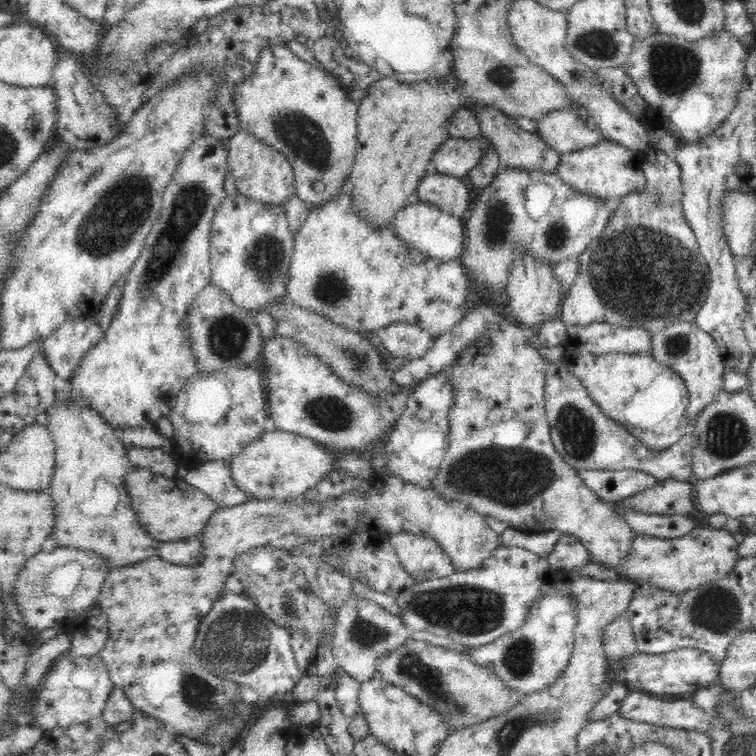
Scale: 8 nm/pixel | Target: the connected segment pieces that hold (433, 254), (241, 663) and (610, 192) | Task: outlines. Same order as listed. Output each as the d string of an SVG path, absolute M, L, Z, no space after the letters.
M414 202L402 208L392 219L392 228L396 237L414 251L420 251L430 258L443 261L458 260L465 247L465 226L458 216L442 211L428 203Z
M222 591L214 601L210 612L201 618L193 651L198 655L202 668L216 677L228 678L234 683L250 687L250 678L256 674L256 666L272 666L272 698L292 691L302 678L302 668L296 665L296 657L290 644L291 635L284 627L272 622L248 595Z
M605 139L596 146L583 148L578 152L562 153L555 173L560 180L566 182L568 187L584 195L596 196L600 201L614 202L632 192L646 190L647 179L643 166L642 158L638 158L637 151Z

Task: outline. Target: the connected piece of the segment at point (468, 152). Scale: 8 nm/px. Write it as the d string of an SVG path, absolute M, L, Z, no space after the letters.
M484 136L476 139L448 137L433 154L431 170L436 173L464 178L471 168L478 166L491 142Z

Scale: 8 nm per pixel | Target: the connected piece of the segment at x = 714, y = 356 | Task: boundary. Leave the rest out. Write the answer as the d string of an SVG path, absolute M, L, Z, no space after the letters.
M682 322L651 334L651 350L649 353L660 364L671 368L685 380L689 392L686 414L689 424L692 426L696 422L696 416L723 390L726 366L715 340L707 332L698 328L696 322Z

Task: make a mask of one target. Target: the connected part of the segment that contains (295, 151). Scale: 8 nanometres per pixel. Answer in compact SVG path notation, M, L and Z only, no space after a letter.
M274 44L262 50L252 76L236 86L234 105L240 130L250 132L262 143L286 155L293 166L295 195L304 200L310 210L328 203L348 186L358 145L358 106L326 71L300 60L287 44Z

